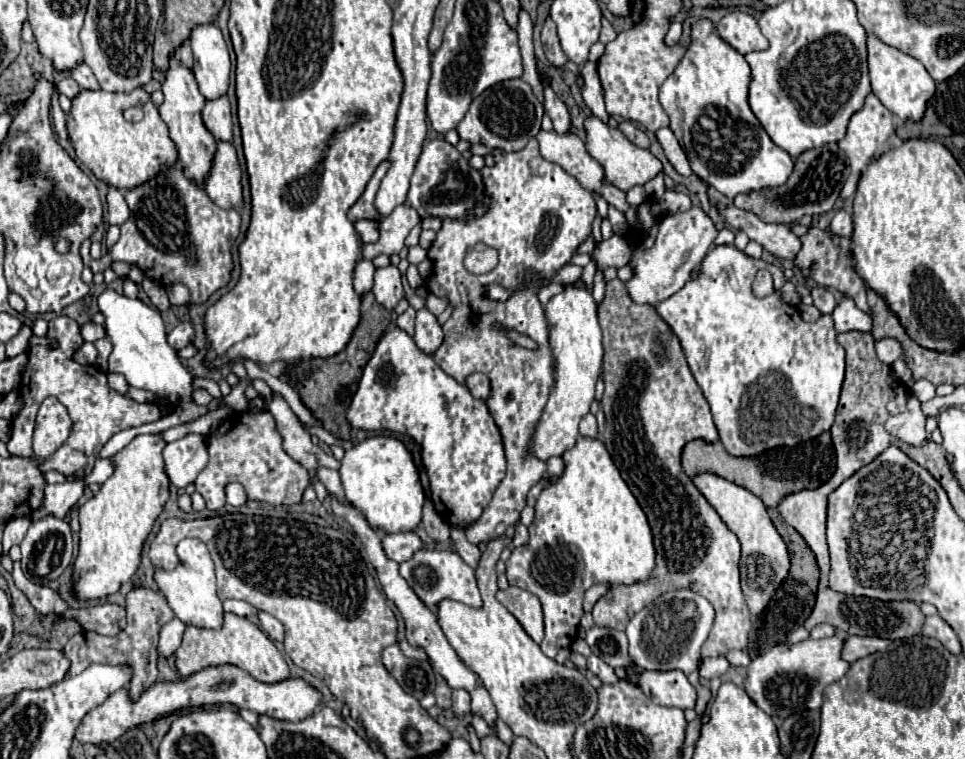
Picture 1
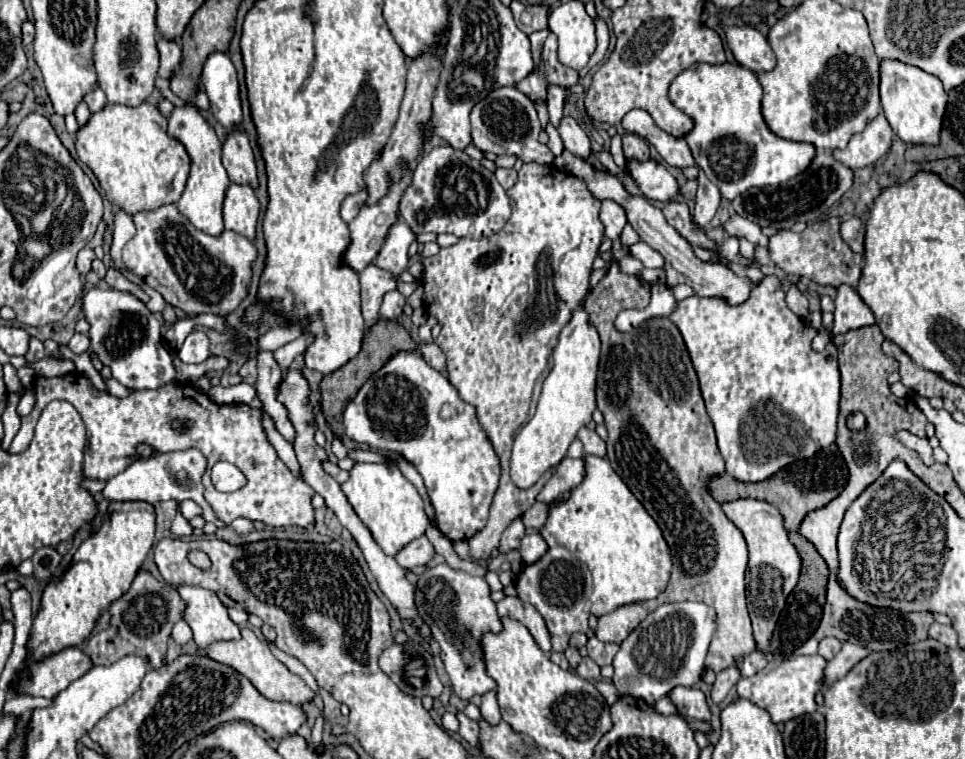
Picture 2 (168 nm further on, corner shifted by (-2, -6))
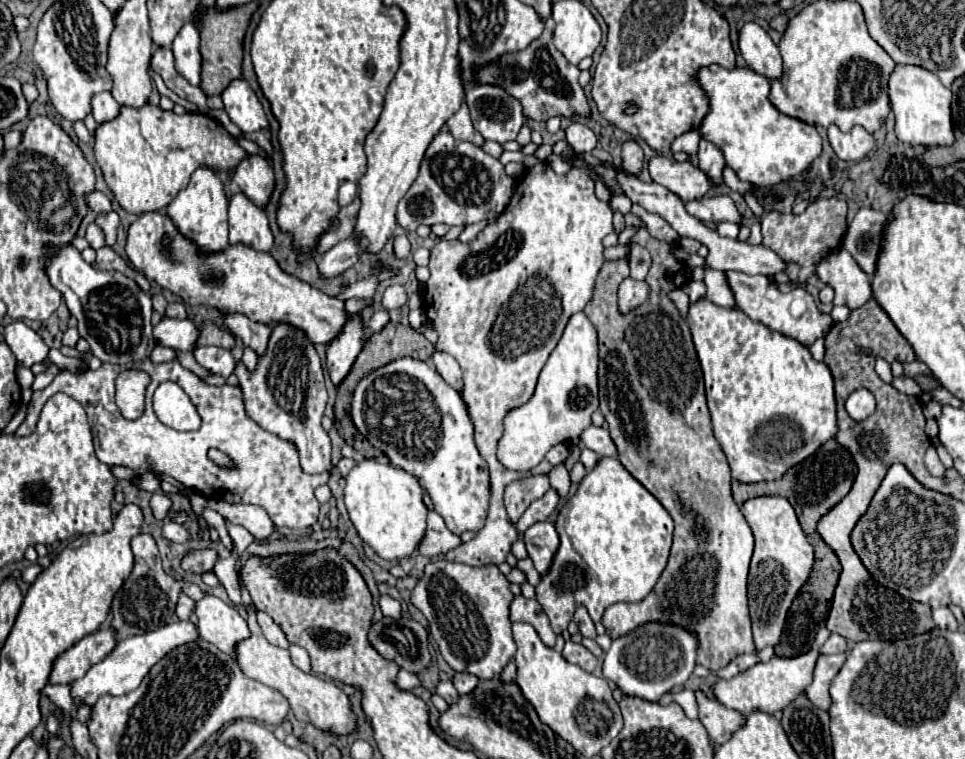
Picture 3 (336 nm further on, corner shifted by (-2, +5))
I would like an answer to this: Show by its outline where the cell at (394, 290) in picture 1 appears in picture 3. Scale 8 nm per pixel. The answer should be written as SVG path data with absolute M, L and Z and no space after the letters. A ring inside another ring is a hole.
M388 286L384 296L382 296L382 306L384 310L390 310L390 308L400 308L404 302L408 300L406 296L406 288L404 286Z

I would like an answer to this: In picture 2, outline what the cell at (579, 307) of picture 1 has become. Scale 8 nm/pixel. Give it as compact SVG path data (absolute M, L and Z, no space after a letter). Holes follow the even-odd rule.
M576 309L570 323L562 329L560 341L554 347L552 371L548 373L542 395L538 401L538 409L534 417L518 431L514 437L512 457L510 457L510 479L516 487L528 489L532 487L544 471L558 465L568 445L576 439L580 427L592 421L592 413L596 409L596 373L598 373L598 357L600 357L600 337L592 323L588 323L588 315L584 309Z

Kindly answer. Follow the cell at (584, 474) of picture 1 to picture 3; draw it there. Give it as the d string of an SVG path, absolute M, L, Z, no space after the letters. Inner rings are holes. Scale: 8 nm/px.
M600 458L596 468L582 478L576 494L558 512L556 530L566 534L572 544L564 536L560 538L560 548L536 586L536 600L550 618L552 630L562 634L578 606L588 608L590 618L598 622L610 604L640 602L666 568L674 524L664 506L618 458Z

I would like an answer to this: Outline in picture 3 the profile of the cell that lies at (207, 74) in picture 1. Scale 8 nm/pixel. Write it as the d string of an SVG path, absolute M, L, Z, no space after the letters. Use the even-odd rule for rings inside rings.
M244 78L232 80L224 88L220 98L224 102L226 114L242 132L254 132L268 126L262 104L258 102L254 90L248 86Z

